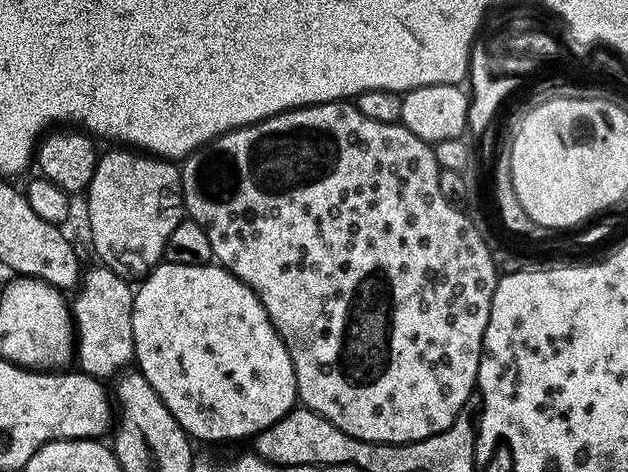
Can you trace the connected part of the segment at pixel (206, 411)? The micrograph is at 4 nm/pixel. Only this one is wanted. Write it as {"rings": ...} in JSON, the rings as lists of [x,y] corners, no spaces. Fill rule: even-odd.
{"rings":[[[217,262],[158,263],[134,289],[132,332],[137,371],[153,386],[169,414],[177,418],[192,441],[250,441],[296,407],[297,374],[285,342],[277,334],[255,291]]]}

